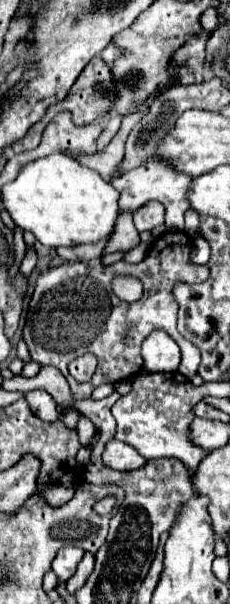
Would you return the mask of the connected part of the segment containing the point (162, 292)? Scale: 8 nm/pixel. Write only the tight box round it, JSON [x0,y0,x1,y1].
[23,231,209,400]

